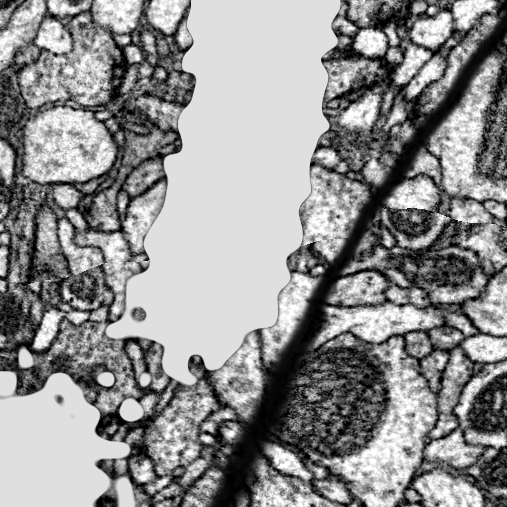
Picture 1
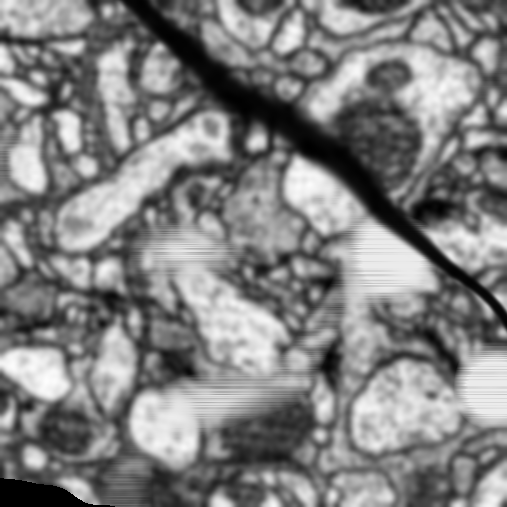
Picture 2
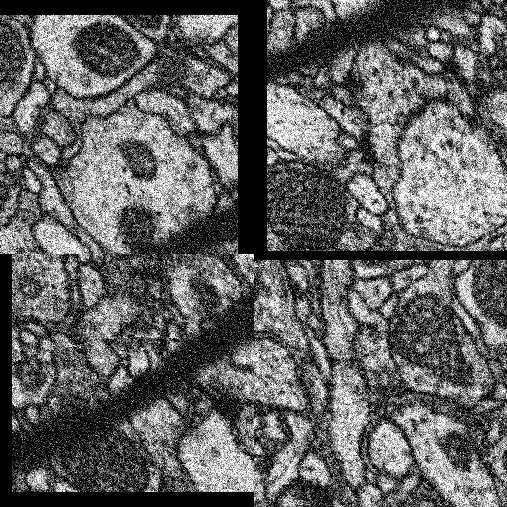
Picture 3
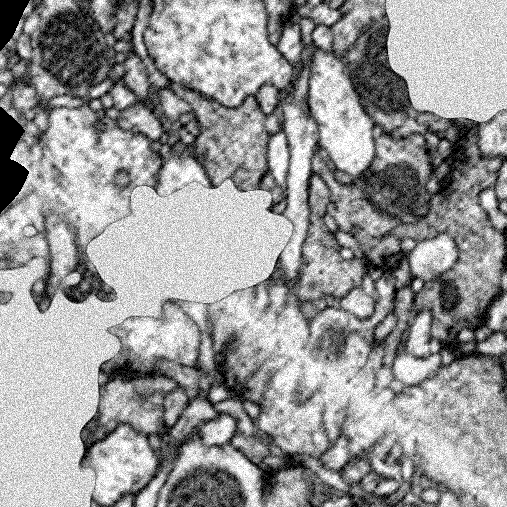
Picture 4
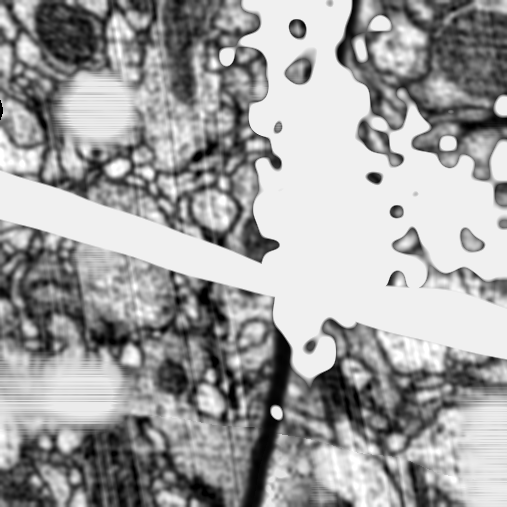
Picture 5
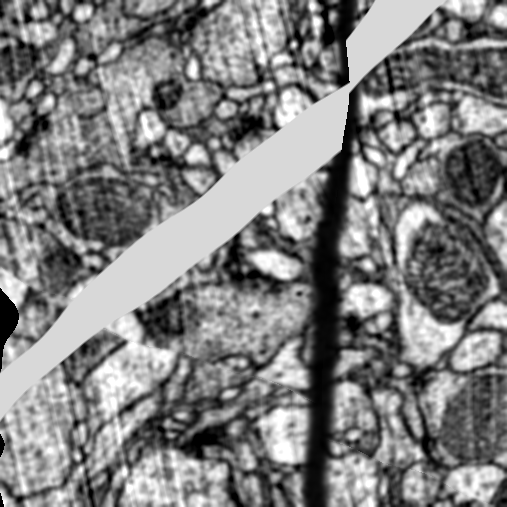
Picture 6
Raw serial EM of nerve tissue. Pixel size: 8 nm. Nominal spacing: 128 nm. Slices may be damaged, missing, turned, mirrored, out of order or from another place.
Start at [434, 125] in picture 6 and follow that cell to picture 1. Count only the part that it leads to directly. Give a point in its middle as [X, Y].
[503, 117]

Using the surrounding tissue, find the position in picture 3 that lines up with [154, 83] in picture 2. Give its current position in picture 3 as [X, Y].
[385, 459]

